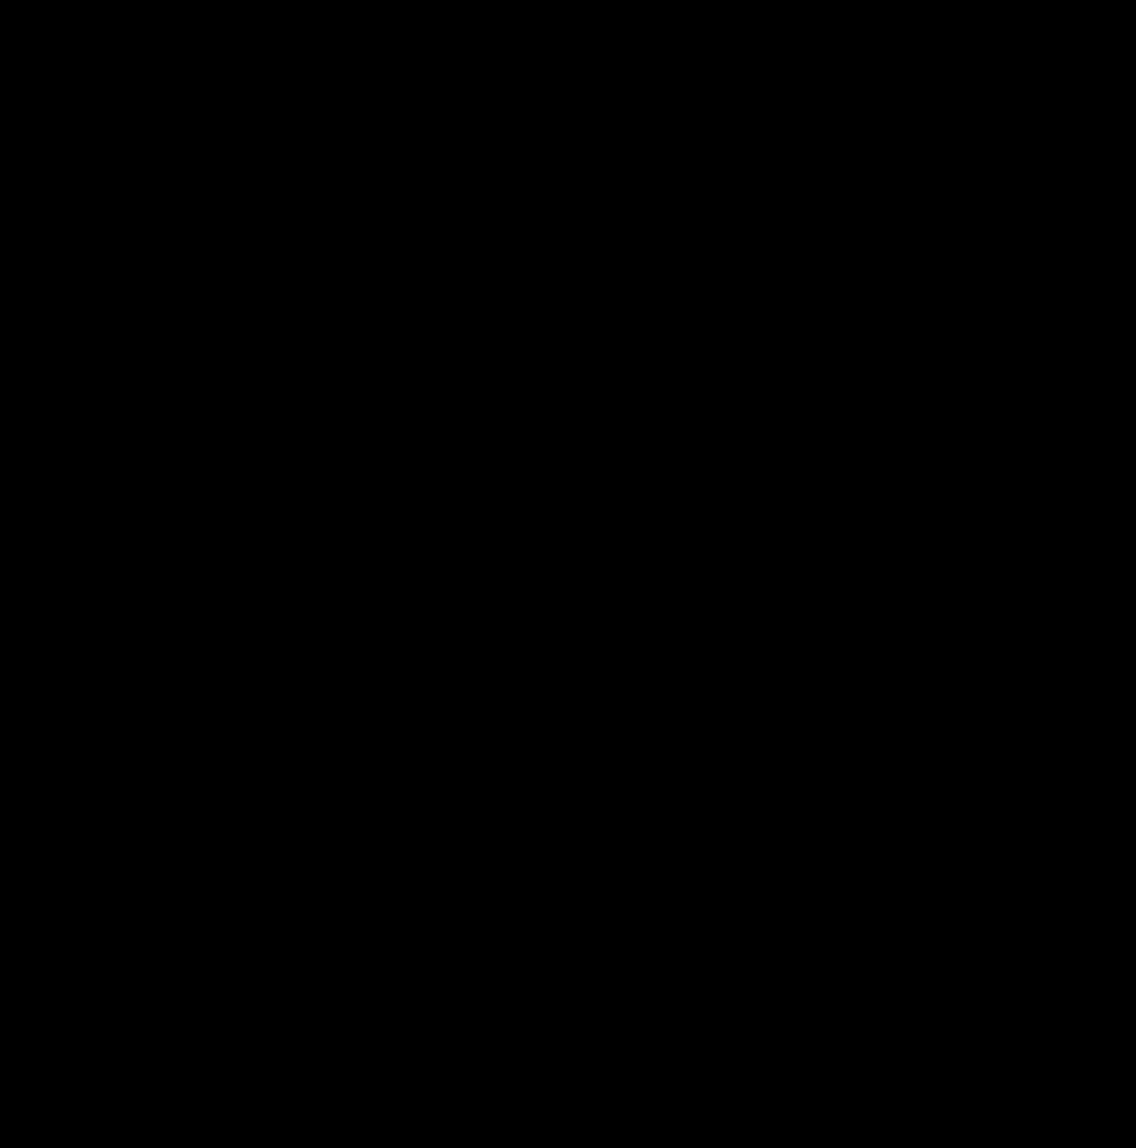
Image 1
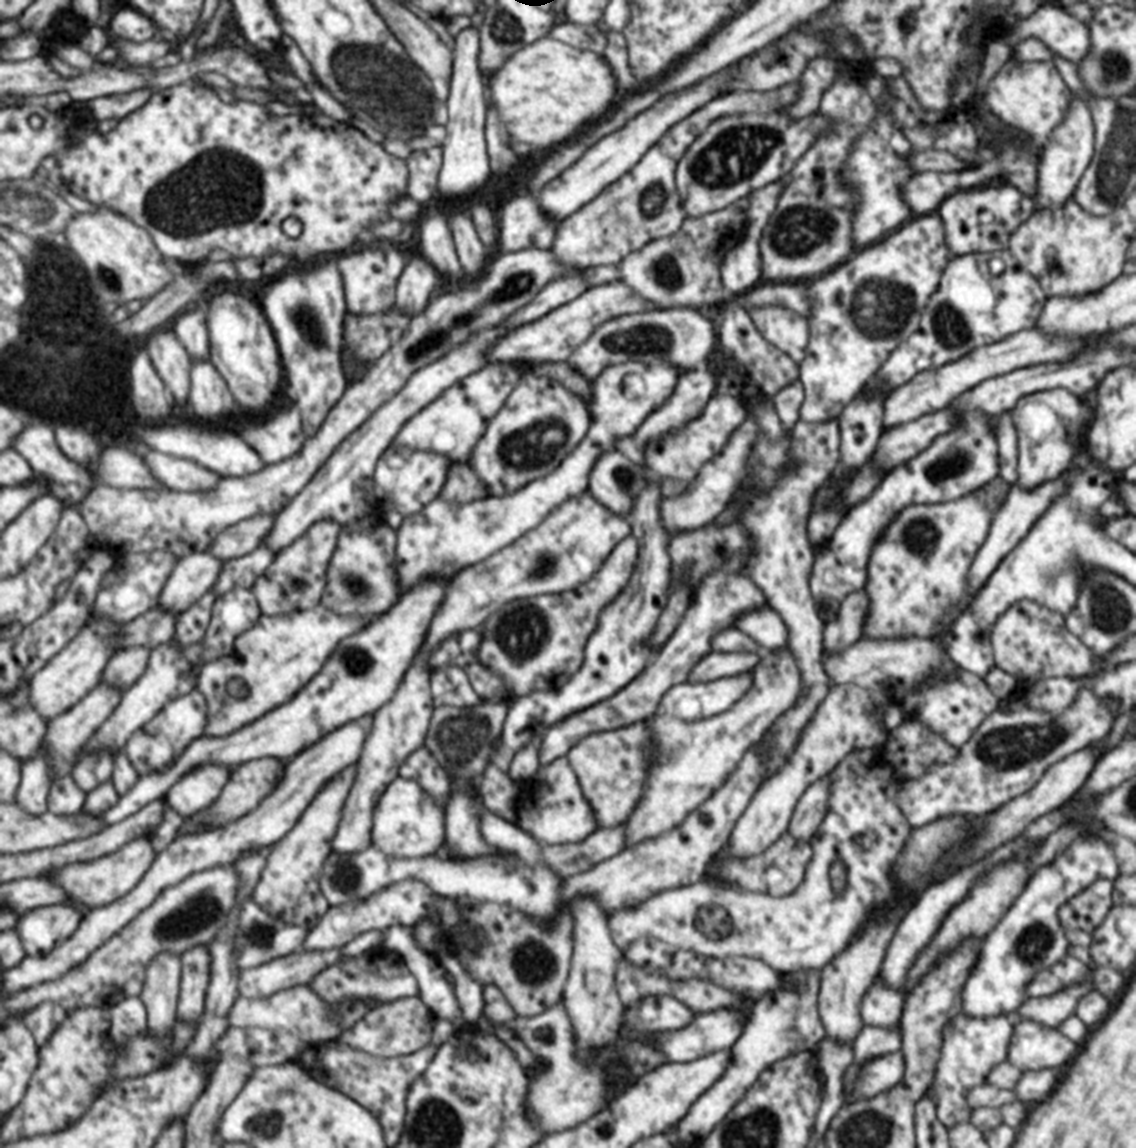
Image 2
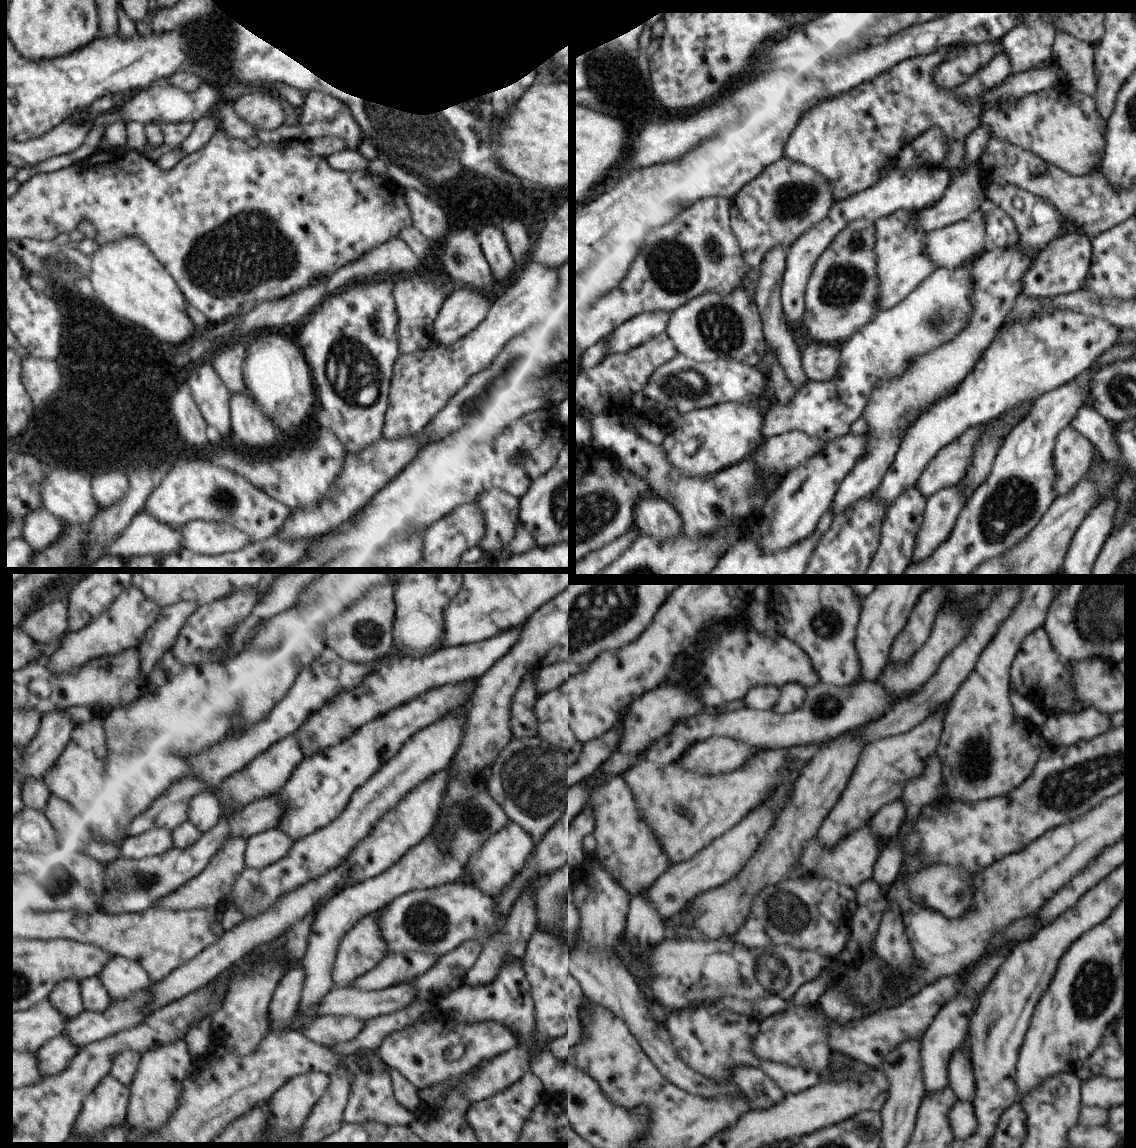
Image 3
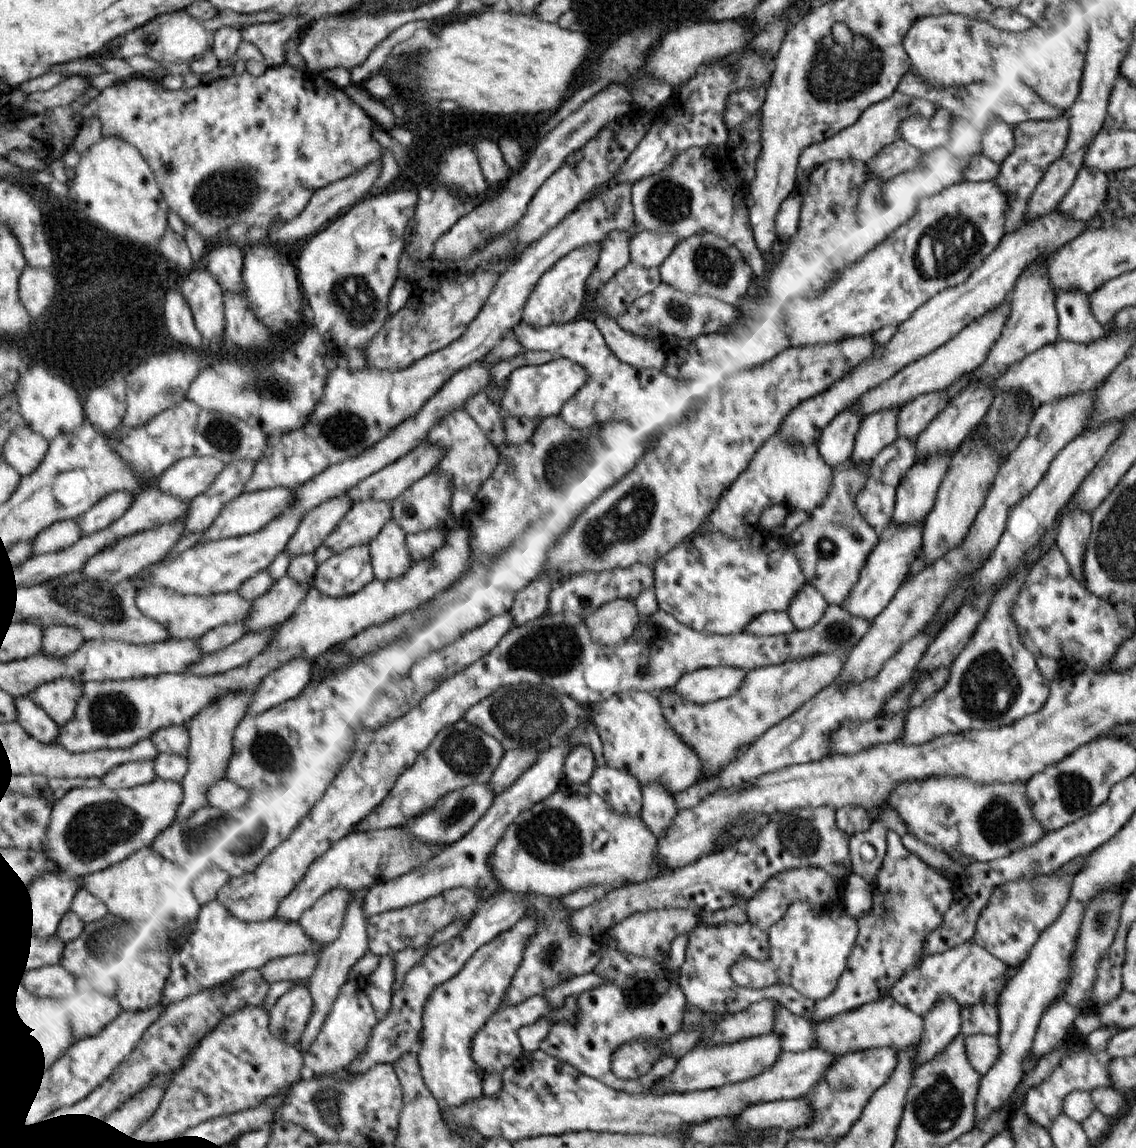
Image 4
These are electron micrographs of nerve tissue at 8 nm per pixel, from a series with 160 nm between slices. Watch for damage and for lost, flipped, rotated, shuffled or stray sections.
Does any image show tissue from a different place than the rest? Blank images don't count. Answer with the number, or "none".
none

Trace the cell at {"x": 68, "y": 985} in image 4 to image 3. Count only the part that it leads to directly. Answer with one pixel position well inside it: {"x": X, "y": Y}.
{"x": 57, "y": 1056}

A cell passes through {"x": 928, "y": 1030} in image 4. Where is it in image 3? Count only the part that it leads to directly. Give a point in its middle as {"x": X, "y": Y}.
{"x": 948, "y": 1031}

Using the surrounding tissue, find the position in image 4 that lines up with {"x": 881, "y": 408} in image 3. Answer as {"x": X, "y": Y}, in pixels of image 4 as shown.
{"x": 884, "y": 334}

